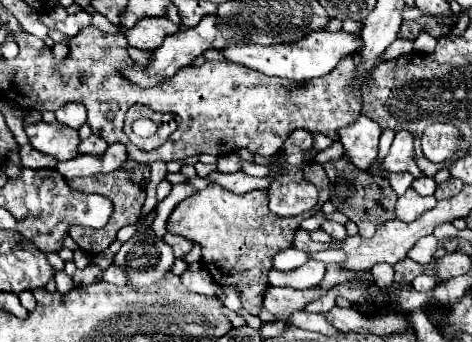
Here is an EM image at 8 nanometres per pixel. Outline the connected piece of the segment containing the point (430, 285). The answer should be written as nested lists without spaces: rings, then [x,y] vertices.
[[[428,274],[416,276],[416,278],[412,280],[412,286],[414,286],[414,290],[418,292],[430,292],[430,290],[434,290],[434,282],[432,282],[432,278],[430,278]]]

